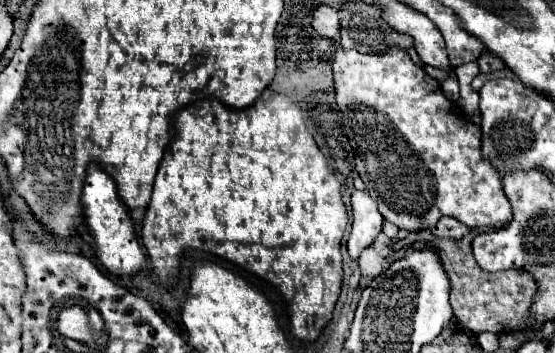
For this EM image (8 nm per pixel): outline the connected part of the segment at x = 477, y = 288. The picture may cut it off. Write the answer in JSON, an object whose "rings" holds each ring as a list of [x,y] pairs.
{"rings":[[[477,227],[470,230],[470,234],[462,240],[450,240],[450,238],[432,238],[428,242],[414,242],[412,248],[414,250],[422,250],[426,246],[432,246],[434,250],[438,250],[442,268],[446,270],[450,282],[452,282],[452,290],[450,290],[450,306],[454,310],[454,316],[458,316],[460,322],[464,322],[466,328],[470,328],[472,332],[478,330],[480,332],[493,332],[494,334],[502,334],[502,332],[514,332],[514,330],[524,330],[526,322],[528,322],[528,310],[530,310],[530,302],[536,296],[538,286],[536,281],[525,270],[505,270],[500,272],[486,272],[478,266],[478,262],[474,260],[474,254],[470,250],[472,246],[472,238],[476,234],[495,231],[497,228]]]}

